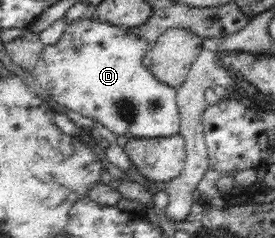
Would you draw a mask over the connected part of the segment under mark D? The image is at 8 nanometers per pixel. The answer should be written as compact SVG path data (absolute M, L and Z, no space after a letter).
M77 18L65 26L61 38L55 44L44 46L33 75L61 109L69 108L92 118L115 133L115 136L126 136L128 139L175 136L180 132L176 89L160 84L149 67L143 65L142 59L149 56L151 44L127 30L92 18Z

